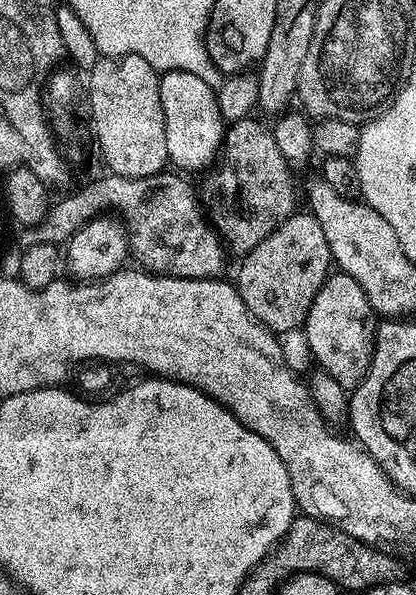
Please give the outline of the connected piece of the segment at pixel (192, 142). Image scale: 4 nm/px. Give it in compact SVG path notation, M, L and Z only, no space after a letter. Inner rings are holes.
M165 70L160 74L160 95L166 120L169 163L180 172L204 170L212 161L215 163L225 145L223 142L226 129L224 117L218 108L216 90L206 84L202 76L194 76L194 72Z

